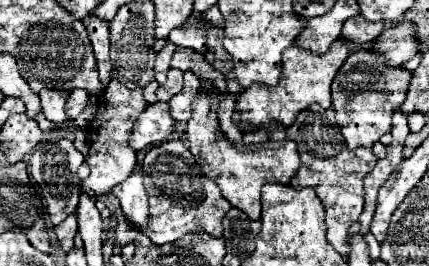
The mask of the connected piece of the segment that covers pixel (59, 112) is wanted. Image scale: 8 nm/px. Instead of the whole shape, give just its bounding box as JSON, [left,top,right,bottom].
[40,90,68,124]

